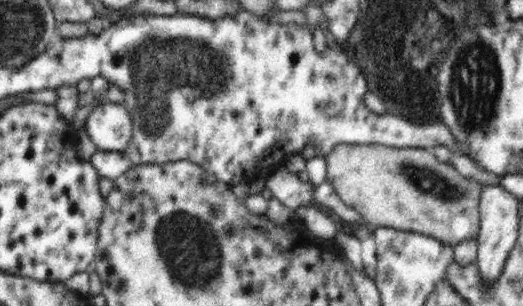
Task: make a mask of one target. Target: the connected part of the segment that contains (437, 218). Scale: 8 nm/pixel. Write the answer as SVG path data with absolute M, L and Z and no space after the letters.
M341 143L331 148L326 158L326 178L345 205L355 209L368 223L409 230L434 237L445 244L478 239L478 185L459 174L457 167L435 158L433 150L425 148L396 148L379 143Z

